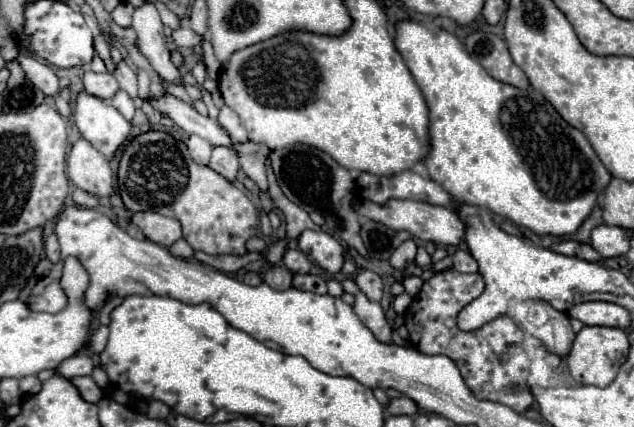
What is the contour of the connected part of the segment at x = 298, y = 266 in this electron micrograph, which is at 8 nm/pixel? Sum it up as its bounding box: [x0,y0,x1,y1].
[283,250,311,274]

